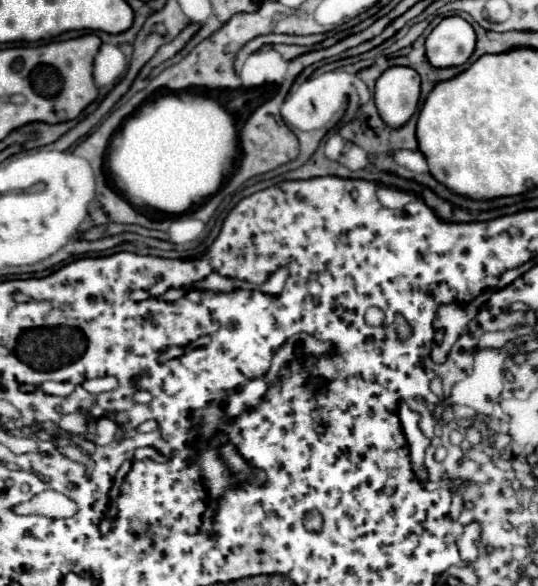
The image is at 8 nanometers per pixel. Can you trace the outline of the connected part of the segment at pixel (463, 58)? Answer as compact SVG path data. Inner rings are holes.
M459 16L443 18L425 40L427 60L433 68L453 68L469 60L475 50L475 32Z

